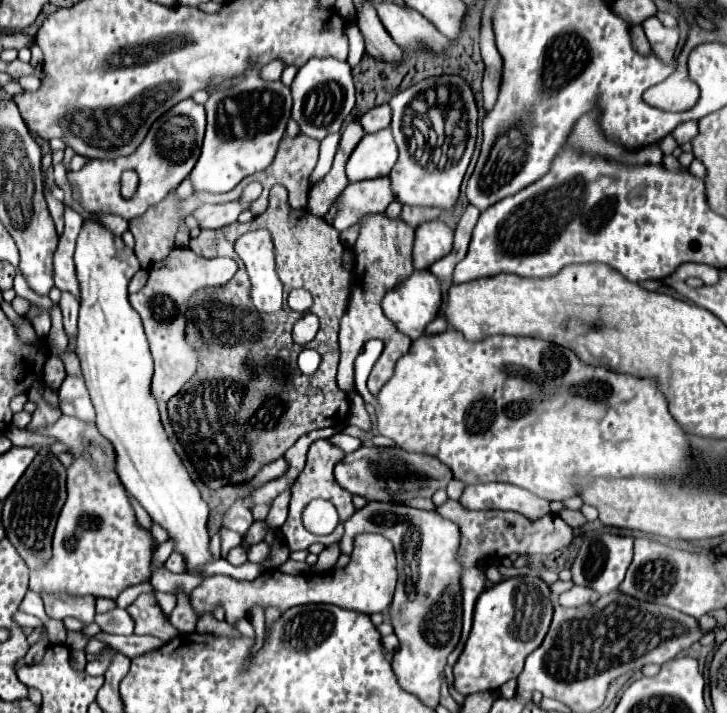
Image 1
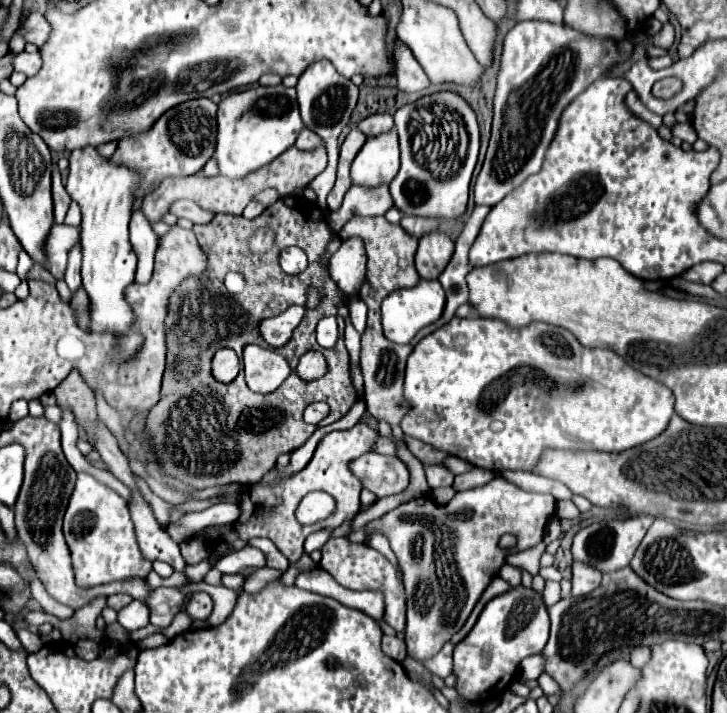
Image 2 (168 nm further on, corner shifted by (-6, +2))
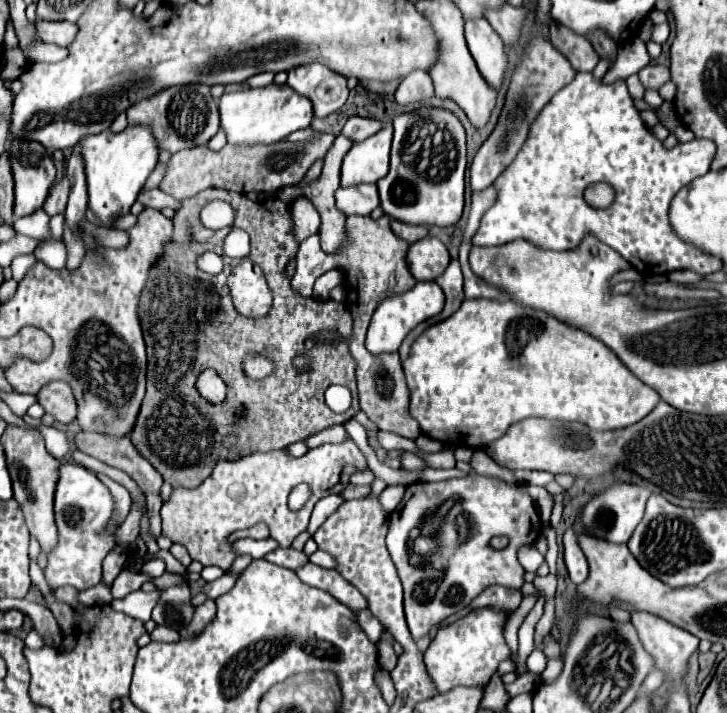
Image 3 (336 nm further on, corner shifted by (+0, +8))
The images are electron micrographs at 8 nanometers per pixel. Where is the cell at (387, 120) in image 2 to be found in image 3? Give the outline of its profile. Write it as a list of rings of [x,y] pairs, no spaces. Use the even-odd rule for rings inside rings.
[[[352,116],[346,126],[342,128],[342,136],[352,138],[354,142],[362,142],[370,136],[374,136],[378,130],[382,128],[382,122],[374,120],[374,118],[360,118],[360,116]]]

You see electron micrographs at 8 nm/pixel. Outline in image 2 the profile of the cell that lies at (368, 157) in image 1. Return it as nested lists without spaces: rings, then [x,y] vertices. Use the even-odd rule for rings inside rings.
[[[392,128],[390,132],[378,134],[374,138],[368,138],[358,156],[352,162],[352,182],[362,184],[362,186],[378,186],[378,184],[388,184],[400,168],[400,148],[398,148],[398,134]]]

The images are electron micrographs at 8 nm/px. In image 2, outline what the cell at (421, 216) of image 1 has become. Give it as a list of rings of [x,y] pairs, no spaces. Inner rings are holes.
[[[402,216],[402,220],[400,220],[400,226],[402,226],[408,234],[412,234],[412,236],[416,236],[416,238],[420,238],[420,236],[426,234],[426,232],[436,230],[438,224],[440,224],[438,218],[422,218],[422,216]]]

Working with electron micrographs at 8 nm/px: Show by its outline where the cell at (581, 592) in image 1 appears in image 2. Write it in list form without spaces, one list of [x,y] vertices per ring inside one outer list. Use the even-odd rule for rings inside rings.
[[[574,562],[572,570],[574,570],[574,576],[572,576],[572,596],[576,596],[576,598],[590,594],[602,582],[602,574],[598,570],[594,570],[592,566]]]

